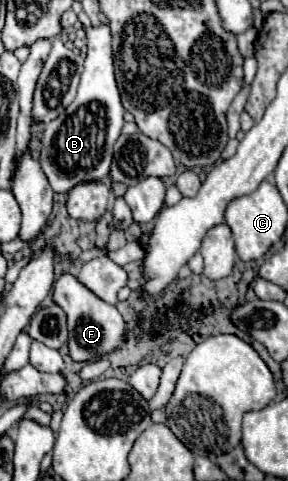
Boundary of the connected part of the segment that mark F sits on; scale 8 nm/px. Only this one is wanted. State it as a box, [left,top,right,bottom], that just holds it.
[53,272,125,362]

